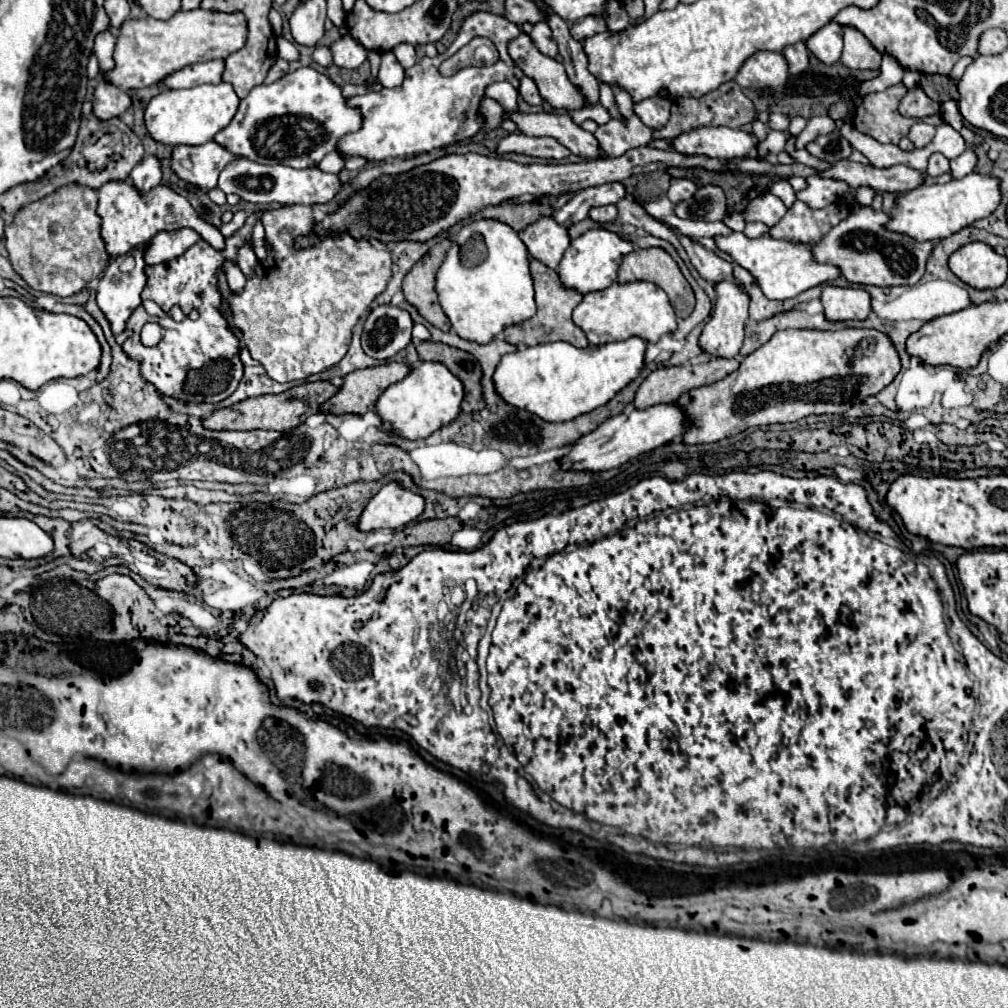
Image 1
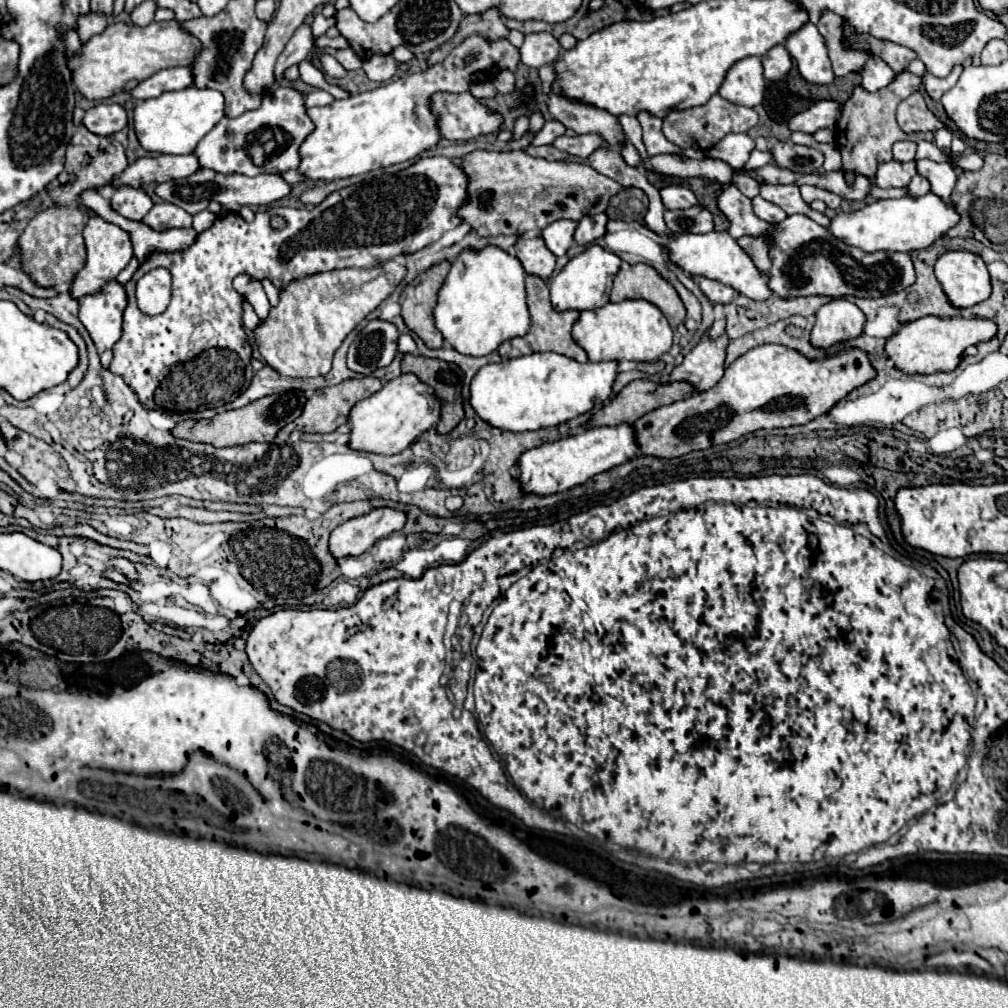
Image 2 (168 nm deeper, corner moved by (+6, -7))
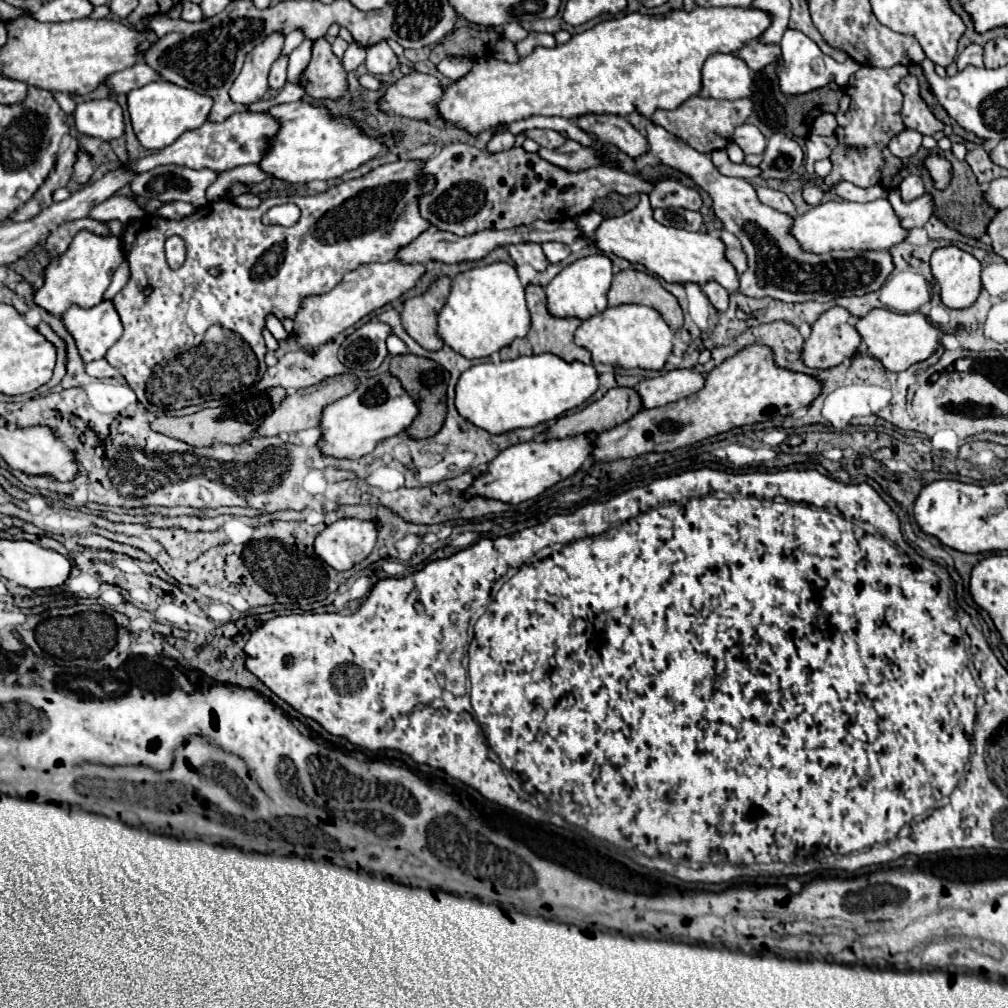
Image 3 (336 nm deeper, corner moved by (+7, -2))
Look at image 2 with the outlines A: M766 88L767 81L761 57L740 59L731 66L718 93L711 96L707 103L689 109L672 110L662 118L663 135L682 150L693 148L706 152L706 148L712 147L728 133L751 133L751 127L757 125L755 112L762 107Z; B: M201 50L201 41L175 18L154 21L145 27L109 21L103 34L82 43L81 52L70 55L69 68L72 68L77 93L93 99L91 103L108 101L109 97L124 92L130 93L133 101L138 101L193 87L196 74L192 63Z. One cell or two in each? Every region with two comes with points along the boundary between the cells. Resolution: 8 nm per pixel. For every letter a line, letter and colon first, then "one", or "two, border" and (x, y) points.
A: two, border (718, 94), (737, 104), (756, 108)
B: two, border (191, 66), (177, 65), (158, 70), (141, 80), (130, 92)

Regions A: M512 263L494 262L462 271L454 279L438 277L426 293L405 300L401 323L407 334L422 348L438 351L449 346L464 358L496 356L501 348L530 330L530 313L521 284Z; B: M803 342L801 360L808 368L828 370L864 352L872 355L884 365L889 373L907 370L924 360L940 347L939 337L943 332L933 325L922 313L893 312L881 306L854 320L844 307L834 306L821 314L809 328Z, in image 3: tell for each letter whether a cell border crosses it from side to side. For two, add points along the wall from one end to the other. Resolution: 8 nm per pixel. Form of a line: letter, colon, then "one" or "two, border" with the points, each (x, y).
A: two, border (451, 279), (447, 300), (437, 314), (436, 331), (445, 345)
B: two, border (854, 320), (852, 325), (860, 338), (863, 349)

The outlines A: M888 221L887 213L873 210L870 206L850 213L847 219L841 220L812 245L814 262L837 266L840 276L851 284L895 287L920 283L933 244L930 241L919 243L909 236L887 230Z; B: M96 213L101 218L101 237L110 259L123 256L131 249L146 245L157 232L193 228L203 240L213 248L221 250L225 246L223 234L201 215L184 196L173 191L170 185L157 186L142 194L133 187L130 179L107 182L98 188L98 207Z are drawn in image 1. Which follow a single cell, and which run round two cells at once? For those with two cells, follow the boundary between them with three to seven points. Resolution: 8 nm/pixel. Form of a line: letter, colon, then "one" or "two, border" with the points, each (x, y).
A: one
B: one

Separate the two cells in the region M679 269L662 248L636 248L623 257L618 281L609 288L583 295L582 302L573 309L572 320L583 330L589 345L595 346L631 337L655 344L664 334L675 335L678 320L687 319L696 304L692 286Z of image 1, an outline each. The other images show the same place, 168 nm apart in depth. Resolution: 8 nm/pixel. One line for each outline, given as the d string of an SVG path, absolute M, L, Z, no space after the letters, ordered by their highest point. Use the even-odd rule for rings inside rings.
M636 248L633 252L623 257L618 271L618 282L626 284L636 281L649 281L652 284L656 284L667 294L677 320L687 319L695 309L696 299L692 286L685 280L685 276L679 269L673 257L662 248Z
M615 281L609 288L583 295L582 302L573 309L572 320L583 330L589 345L595 346L631 337L655 344L664 334L675 335L678 330L678 320L667 294L649 281L626 284Z

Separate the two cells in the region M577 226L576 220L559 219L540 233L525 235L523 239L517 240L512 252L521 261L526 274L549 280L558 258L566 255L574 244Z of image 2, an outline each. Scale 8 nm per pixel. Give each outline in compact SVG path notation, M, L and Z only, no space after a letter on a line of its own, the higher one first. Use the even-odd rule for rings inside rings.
M559 219L554 221L540 232L549 251L560 258L566 255L567 250L574 244L574 234L578 221L573 219Z
M540 233L525 235L517 240L513 248L514 256L521 261L526 274L536 275L543 280L549 280L555 269L558 258L553 255Z

